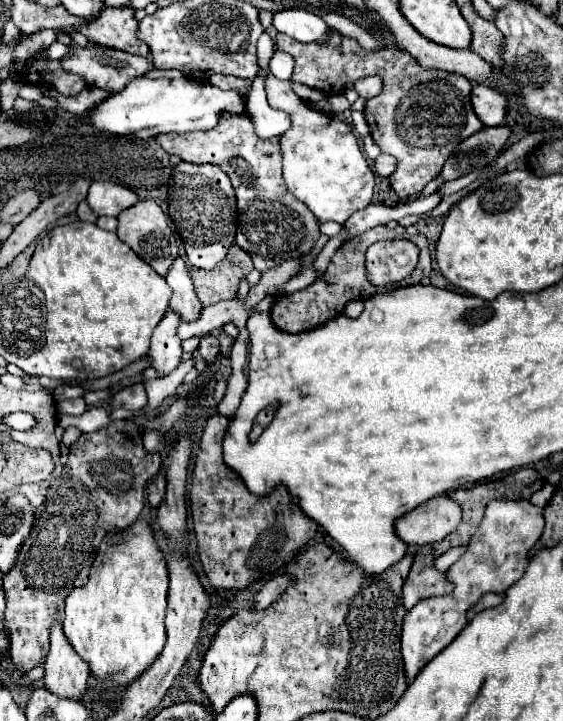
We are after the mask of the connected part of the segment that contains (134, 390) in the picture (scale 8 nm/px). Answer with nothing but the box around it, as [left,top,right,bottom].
[113,383,147,411]

